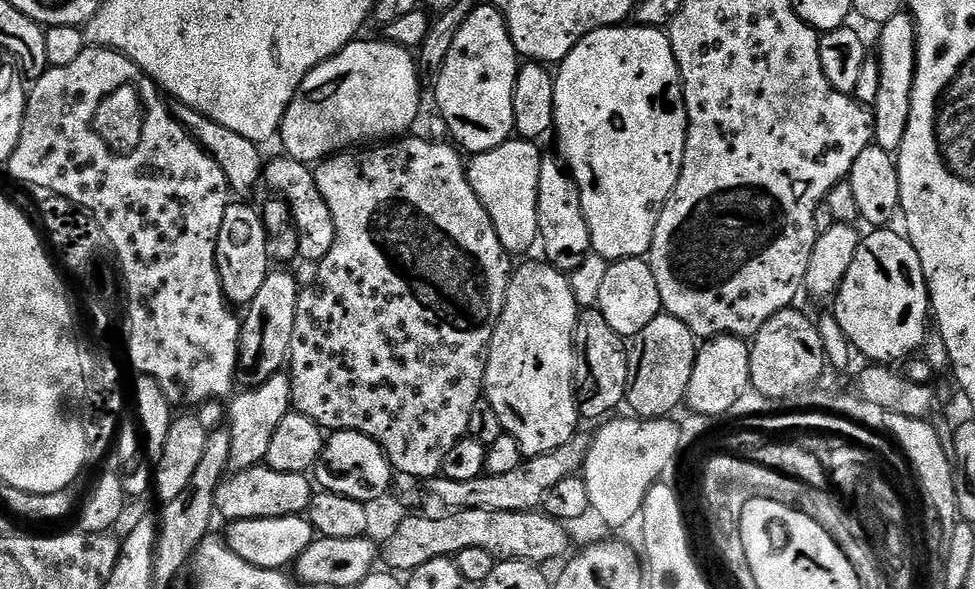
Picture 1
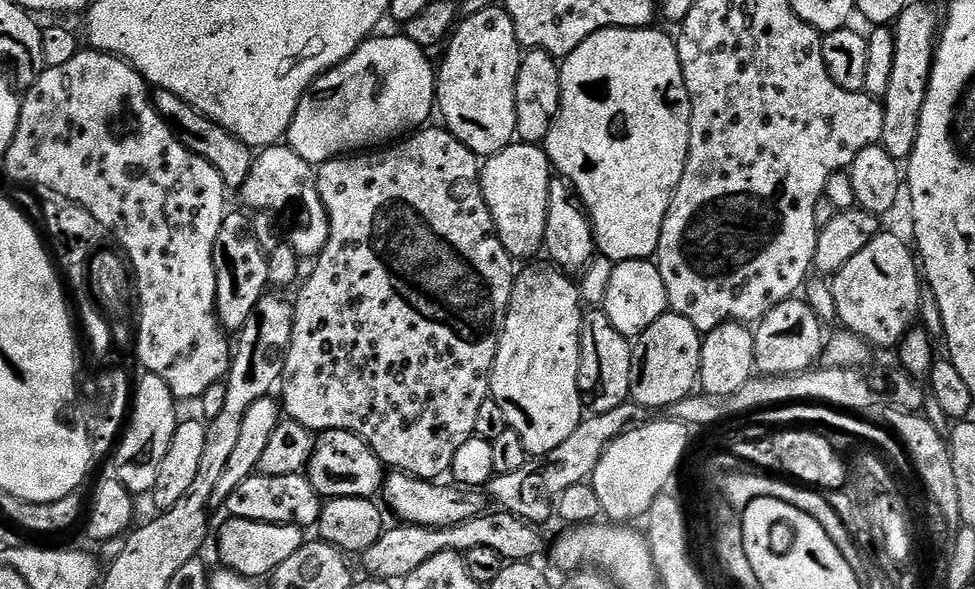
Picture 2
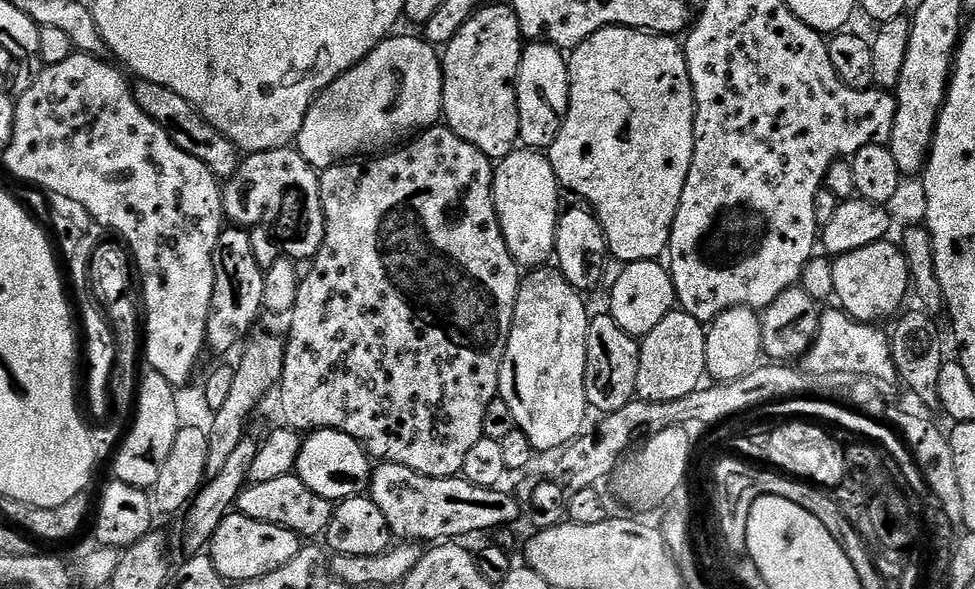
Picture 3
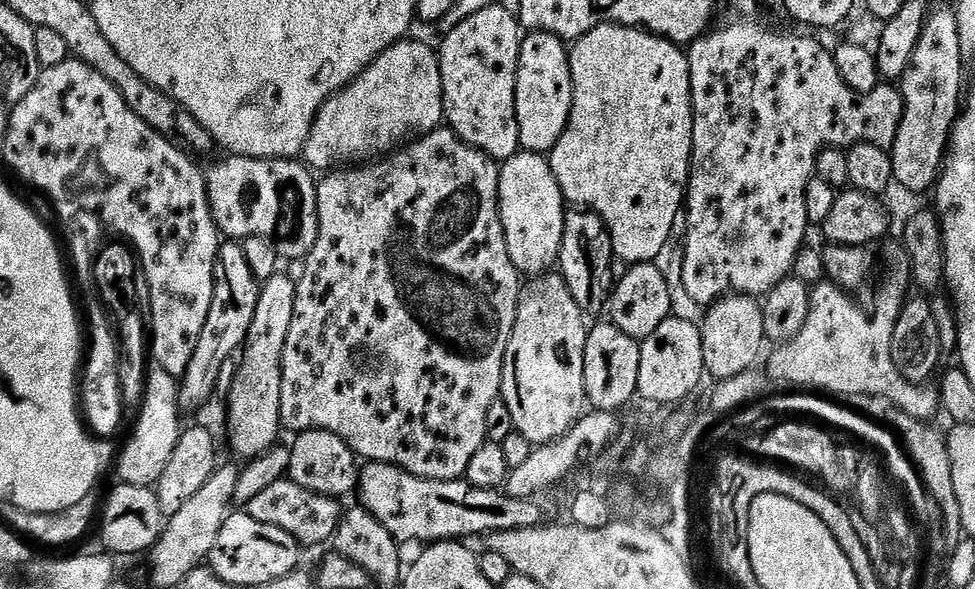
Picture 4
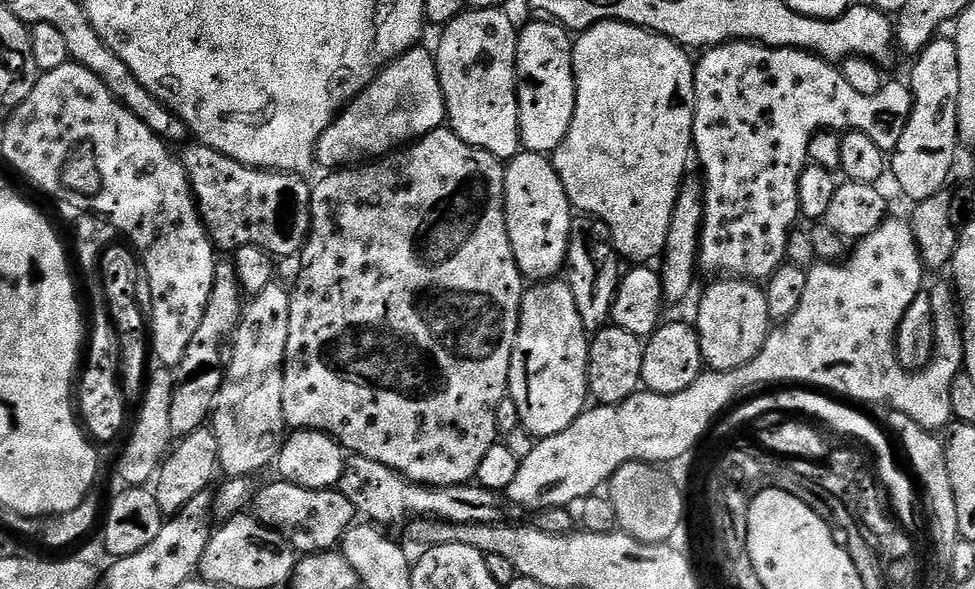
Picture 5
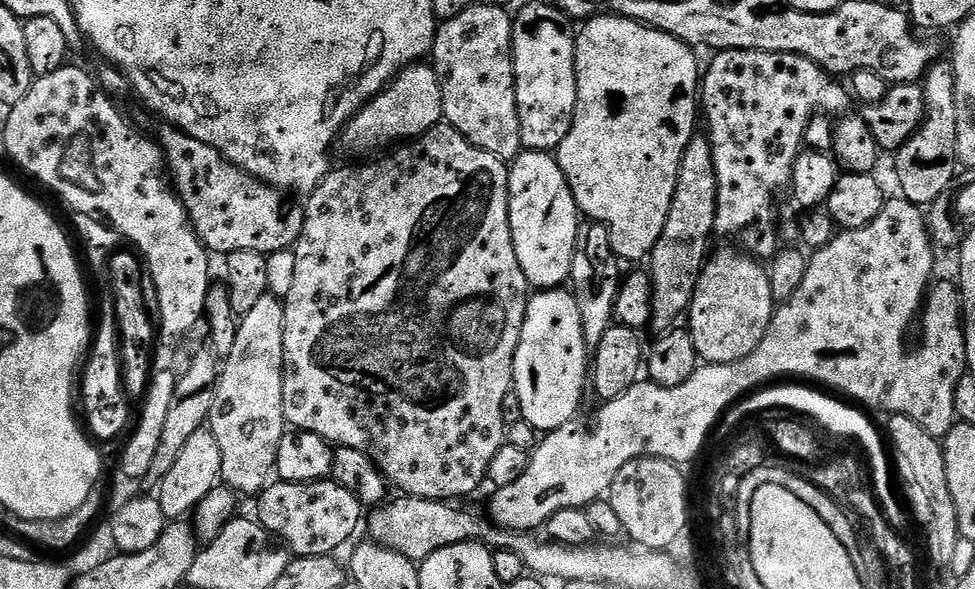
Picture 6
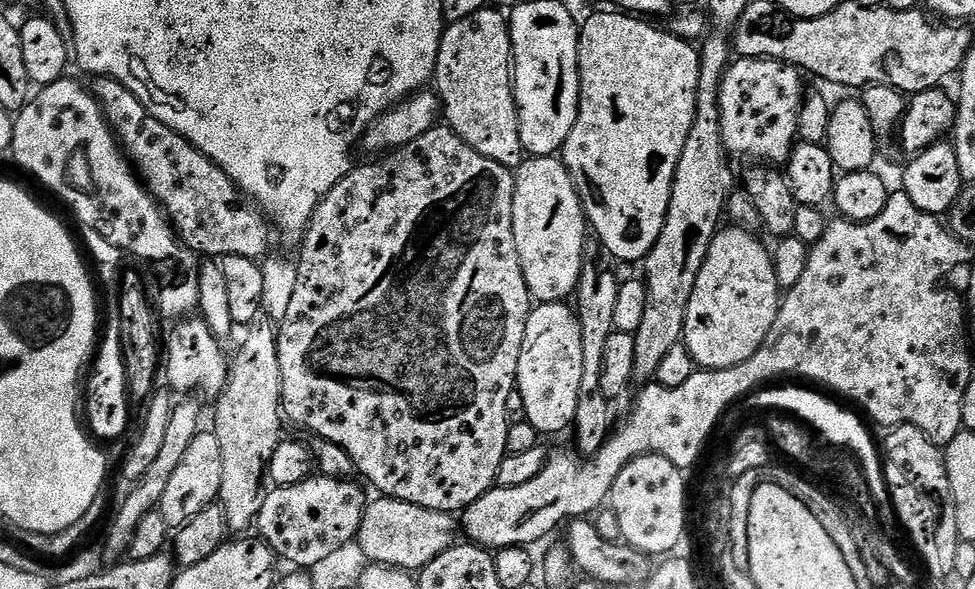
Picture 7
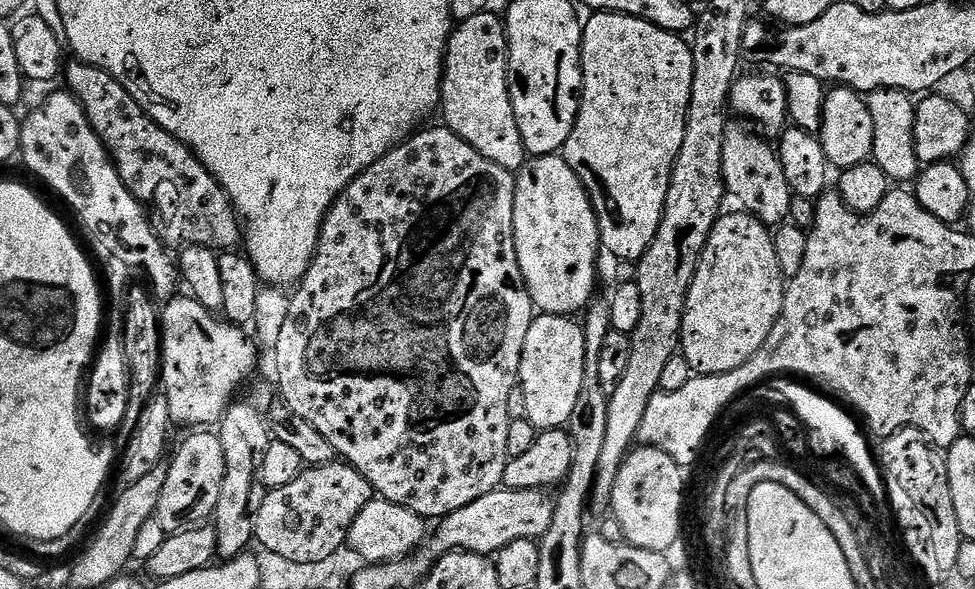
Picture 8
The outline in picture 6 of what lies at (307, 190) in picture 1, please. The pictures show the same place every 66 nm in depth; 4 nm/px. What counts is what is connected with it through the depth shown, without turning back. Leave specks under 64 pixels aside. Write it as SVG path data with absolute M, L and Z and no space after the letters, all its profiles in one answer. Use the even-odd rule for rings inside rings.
M164 122L159 125L160 138L158 145L164 153L164 167L170 177L170 183L176 197L183 202L186 214L192 223L192 229L209 253L229 254L234 251L256 251L258 254L272 258L275 252L284 252L295 245L298 236L288 229L288 220L284 217L284 200L281 189L264 184L248 172L242 171L236 164L230 163L223 154L214 150L214 146L206 146L206 142L198 142L198 138L190 138L190 134L181 128L173 128Z

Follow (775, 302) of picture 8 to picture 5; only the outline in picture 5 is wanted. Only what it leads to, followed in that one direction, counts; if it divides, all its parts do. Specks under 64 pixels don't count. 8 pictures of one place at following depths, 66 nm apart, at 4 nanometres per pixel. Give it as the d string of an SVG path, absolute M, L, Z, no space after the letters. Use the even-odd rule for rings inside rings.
M716 278L700 296L694 327L700 335L705 365L714 372L729 372L746 366L762 350L770 331L764 288L739 278Z

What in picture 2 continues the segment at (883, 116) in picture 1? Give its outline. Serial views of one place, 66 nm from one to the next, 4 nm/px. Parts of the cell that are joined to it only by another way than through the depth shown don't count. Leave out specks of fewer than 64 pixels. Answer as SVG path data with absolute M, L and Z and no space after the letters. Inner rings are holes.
M910 2L902 10L900 17L894 21L896 34L894 62L890 74L890 90L886 90L886 94L882 97L884 125L880 144L897 162L907 161L918 138L922 104L926 102L926 90L932 73L932 59L936 56L936 42L941 27L941 13L939 16L932 4Z

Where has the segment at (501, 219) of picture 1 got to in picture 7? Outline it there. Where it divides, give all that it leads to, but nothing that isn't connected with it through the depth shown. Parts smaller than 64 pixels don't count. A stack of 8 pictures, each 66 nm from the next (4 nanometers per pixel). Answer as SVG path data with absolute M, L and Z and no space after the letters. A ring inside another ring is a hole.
M537 156L525 159L524 163L515 169L514 179L516 185L512 229L528 292L533 301L541 304L567 301L567 296L571 297L579 286L584 266L585 245L590 240L590 225L584 217L584 207L579 194L576 193L572 175L556 156Z

